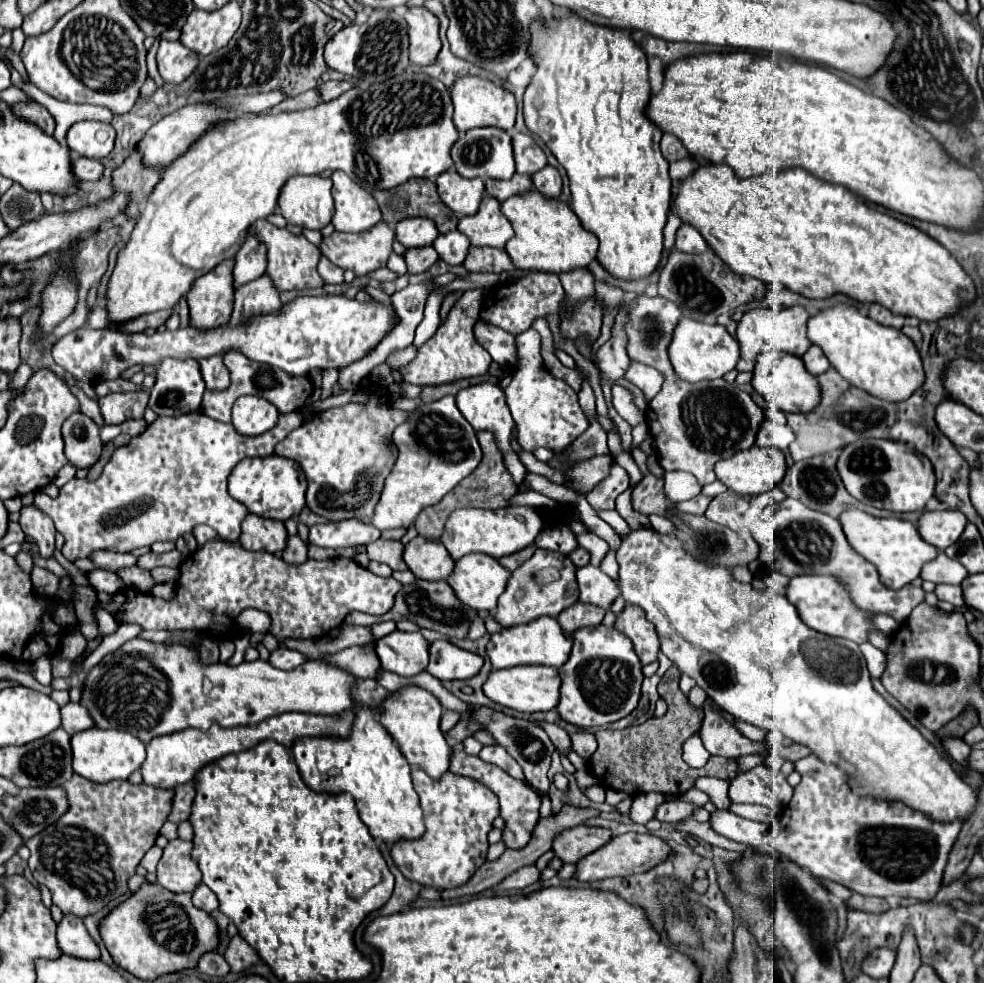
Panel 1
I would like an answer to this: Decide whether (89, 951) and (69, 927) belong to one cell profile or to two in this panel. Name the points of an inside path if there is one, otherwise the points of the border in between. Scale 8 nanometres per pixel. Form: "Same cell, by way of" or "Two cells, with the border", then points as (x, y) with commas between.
Same cell, by way of (82, 937)

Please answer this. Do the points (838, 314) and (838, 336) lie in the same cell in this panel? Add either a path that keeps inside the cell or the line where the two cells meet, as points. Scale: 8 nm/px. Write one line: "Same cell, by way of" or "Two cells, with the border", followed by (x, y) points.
Same cell, by way of (842, 325)

